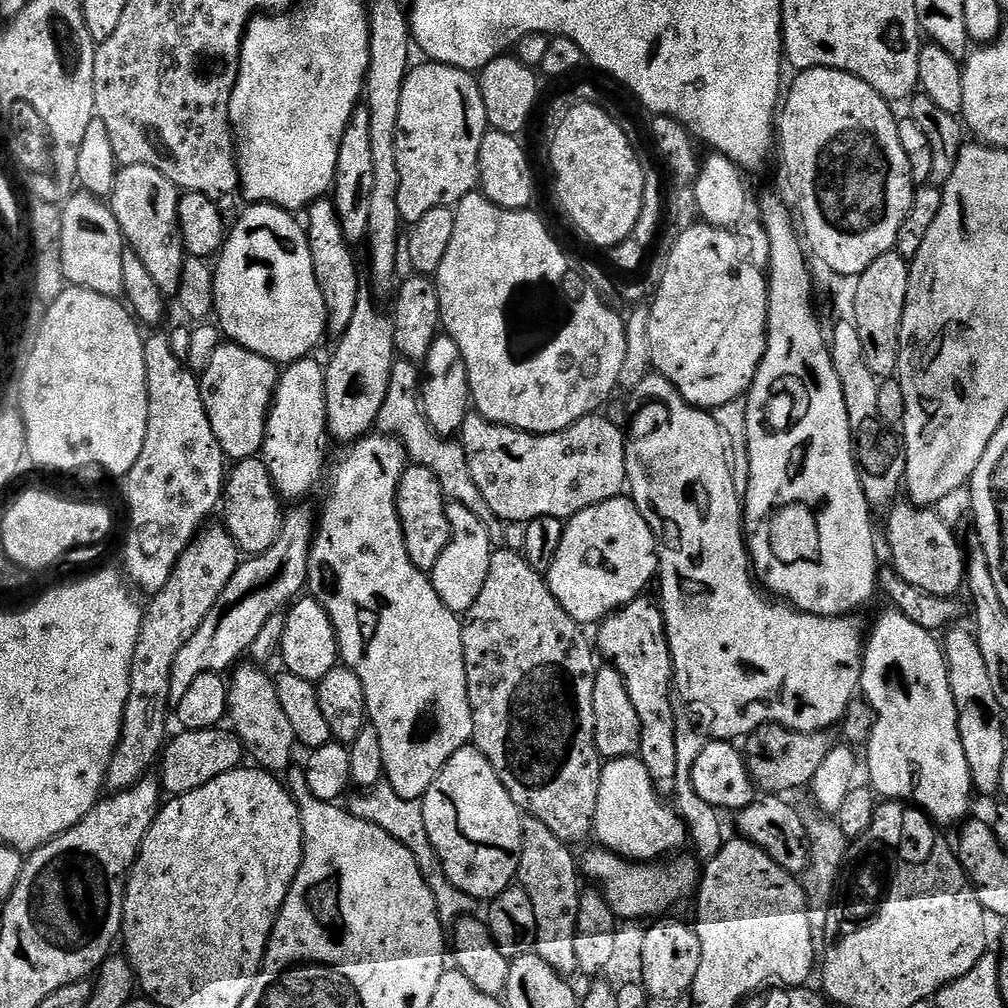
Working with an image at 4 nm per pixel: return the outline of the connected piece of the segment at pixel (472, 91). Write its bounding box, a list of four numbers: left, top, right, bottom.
[398,62,490,226]

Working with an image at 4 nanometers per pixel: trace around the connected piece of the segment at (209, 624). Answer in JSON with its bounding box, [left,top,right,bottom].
[170,506,318,705]

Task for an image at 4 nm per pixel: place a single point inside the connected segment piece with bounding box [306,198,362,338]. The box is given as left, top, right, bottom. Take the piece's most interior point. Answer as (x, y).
(334, 266)

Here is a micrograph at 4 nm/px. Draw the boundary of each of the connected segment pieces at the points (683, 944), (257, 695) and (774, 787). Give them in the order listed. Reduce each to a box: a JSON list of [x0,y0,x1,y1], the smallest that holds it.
[[640,918,702,1001],[227,663,297,774],[742,724,838,794]]

